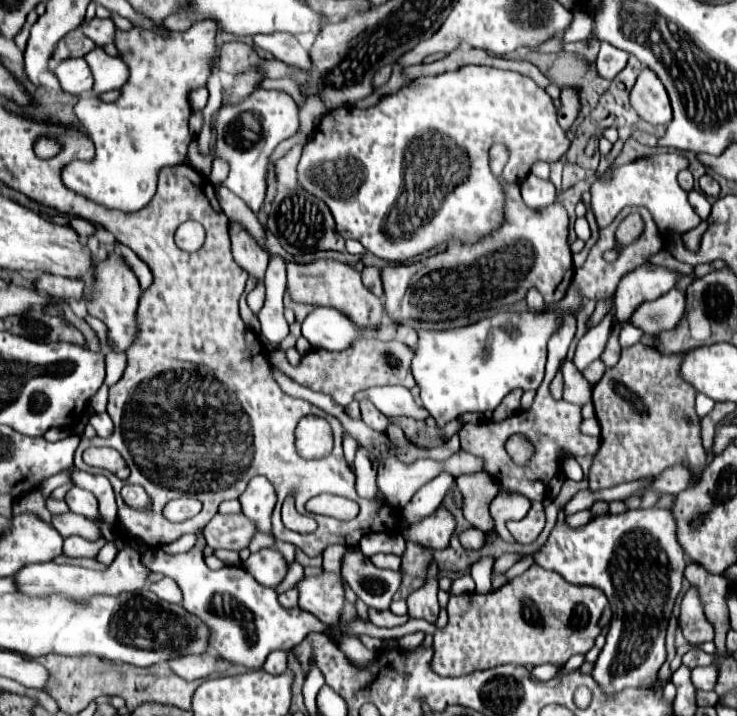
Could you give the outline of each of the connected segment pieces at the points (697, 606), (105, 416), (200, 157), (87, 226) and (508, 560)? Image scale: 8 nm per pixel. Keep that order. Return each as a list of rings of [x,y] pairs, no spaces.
[[[691,587],[681,601],[679,627],[681,627],[687,643],[713,641],[713,625],[707,621],[705,613],[703,613],[699,593],[695,587]]]
[[[95,413],[89,419],[89,423],[95,427],[95,431],[97,431],[99,437],[107,437],[107,435],[113,433],[113,421],[111,421],[109,413]]]
[[[193,141],[193,143],[189,145],[189,165],[191,165],[193,169],[197,169],[201,175],[209,177],[213,159],[215,159],[215,149],[213,149],[213,147],[211,147],[211,153],[209,153],[209,155],[203,155],[203,153],[199,151],[197,141]]]
[[[73,217],[73,219],[71,219],[71,227],[79,233],[81,239],[89,239],[89,237],[95,233],[93,223],[89,223],[89,221],[85,221],[85,219],[77,219],[77,217]]]
[[[503,553],[503,555],[495,561],[493,571],[497,571],[497,573],[505,573],[505,571],[507,571],[509,567],[513,567],[521,557],[523,557],[523,553]]]

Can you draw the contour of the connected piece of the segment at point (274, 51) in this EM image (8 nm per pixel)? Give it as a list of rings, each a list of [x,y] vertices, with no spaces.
[[[285,32],[271,35],[255,35],[255,45],[269,51],[276,59],[310,71],[312,68],[309,52],[301,47],[298,40]]]

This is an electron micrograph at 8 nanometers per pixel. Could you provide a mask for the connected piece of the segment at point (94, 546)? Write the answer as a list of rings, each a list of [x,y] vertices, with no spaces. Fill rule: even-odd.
[[[67,537],[63,549],[67,557],[95,557],[105,543],[107,541],[103,537],[97,541],[87,541],[83,537]]]

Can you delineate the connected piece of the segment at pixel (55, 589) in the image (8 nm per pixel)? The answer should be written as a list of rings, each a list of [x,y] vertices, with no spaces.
[[[127,545],[117,553],[113,563],[107,565],[105,571],[93,571],[93,569],[73,567],[73,565],[57,565],[49,561],[49,563],[35,563],[35,565],[23,567],[21,571],[15,573],[15,583],[21,593],[31,595],[31,597],[45,597],[45,595],[61,593],[75,601],[87,601],[93,595],[113,595],[115,597],[117,593],[123,593],[123,591],[129,593],[129,591],[143,589],[147,577],[149,577],[149,569],[141,565],[141,555],[133,547]]]

